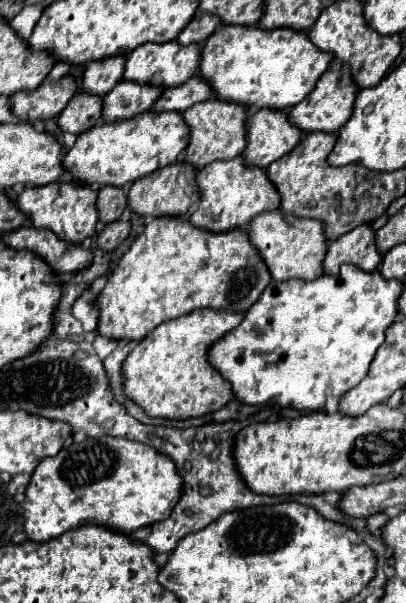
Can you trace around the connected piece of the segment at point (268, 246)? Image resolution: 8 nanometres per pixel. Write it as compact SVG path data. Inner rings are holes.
M262 212L250 222L246 230L250 244L258 250L272 280L282 282L290 278L314 280L322 276L322 256L326 254L326 238L322 236L322 224L316 220L294 220L294 216L282 216L282 212Z

